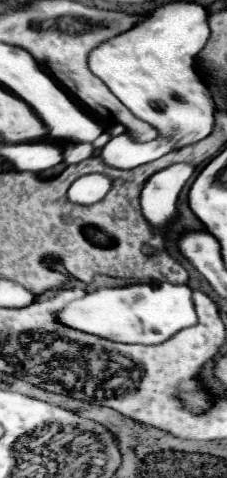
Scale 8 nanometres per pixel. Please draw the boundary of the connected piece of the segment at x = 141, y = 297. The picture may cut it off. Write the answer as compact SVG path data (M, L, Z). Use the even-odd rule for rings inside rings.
M133 284L123 288L101 288L97 292L85 294L81 300L71 302L63 312L59 312L63 324L103 336L113 342L125 344L159 344L169 340L175 332L195 324L197 316L191 308L191 288L163 284Z

